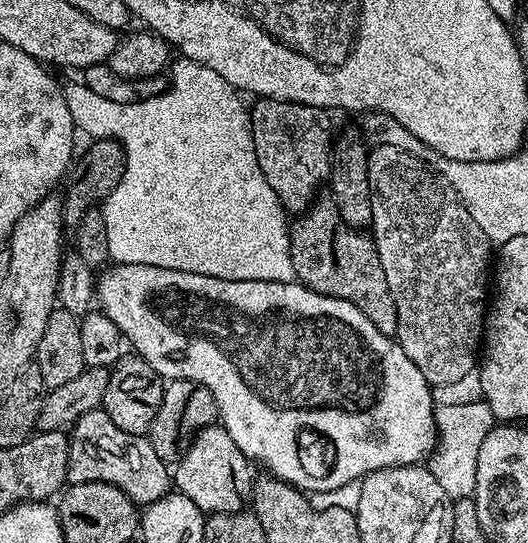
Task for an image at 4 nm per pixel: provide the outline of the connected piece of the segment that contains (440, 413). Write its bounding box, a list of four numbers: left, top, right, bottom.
[427,399,497,501]

